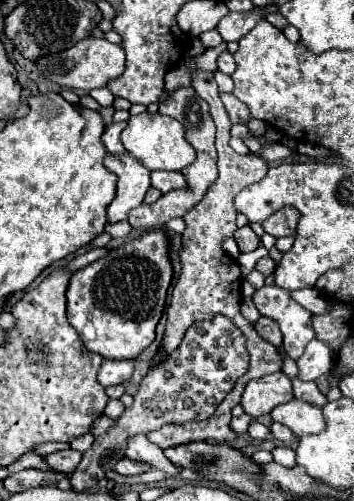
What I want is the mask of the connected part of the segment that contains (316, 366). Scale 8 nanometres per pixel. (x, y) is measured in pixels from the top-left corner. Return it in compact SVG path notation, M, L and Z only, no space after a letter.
M314 338L296 364L300 370L300 380L316 380L332 370L332 350L328 348L328 344Z

